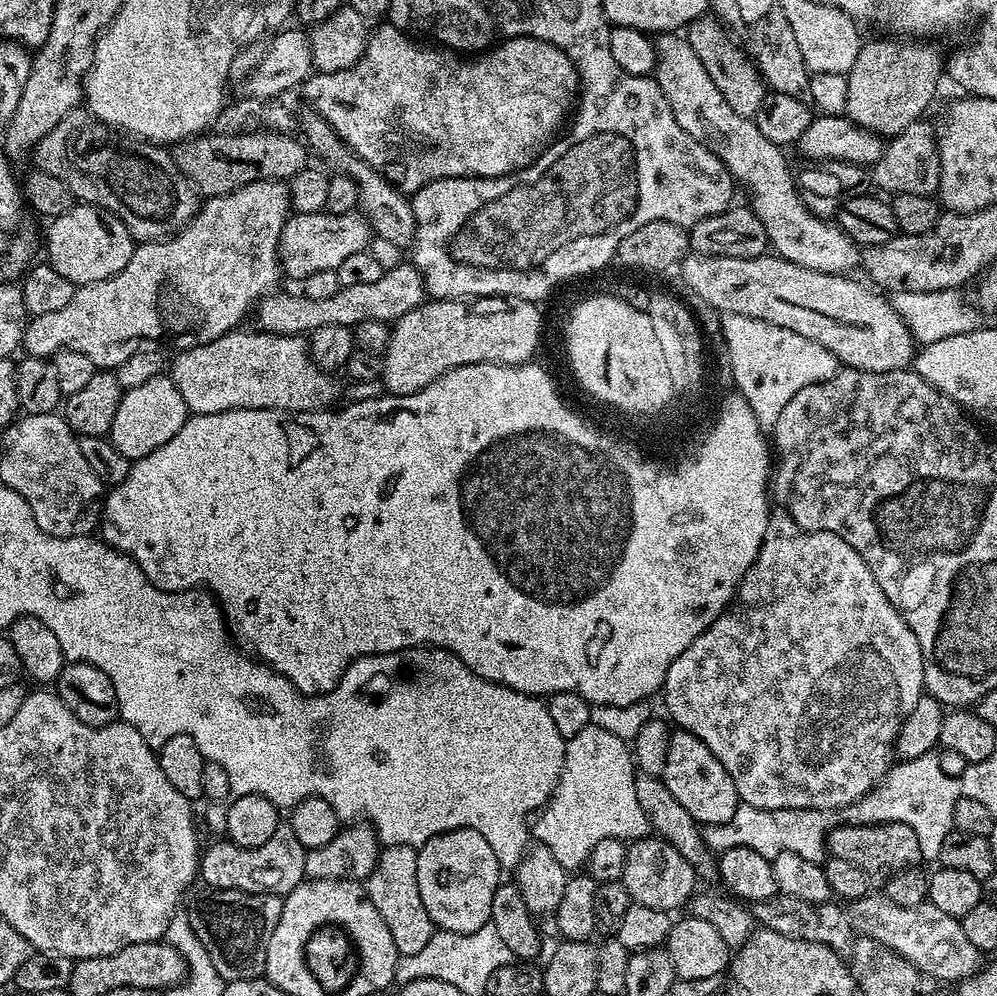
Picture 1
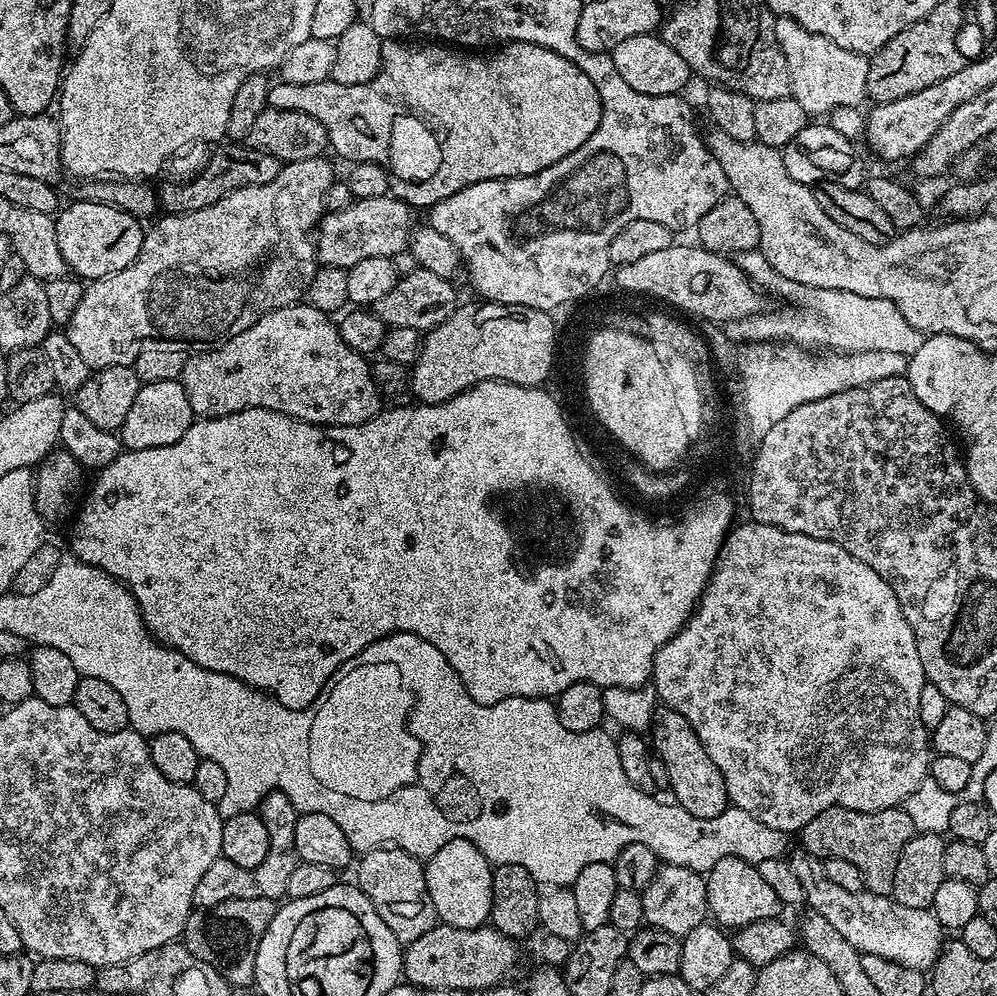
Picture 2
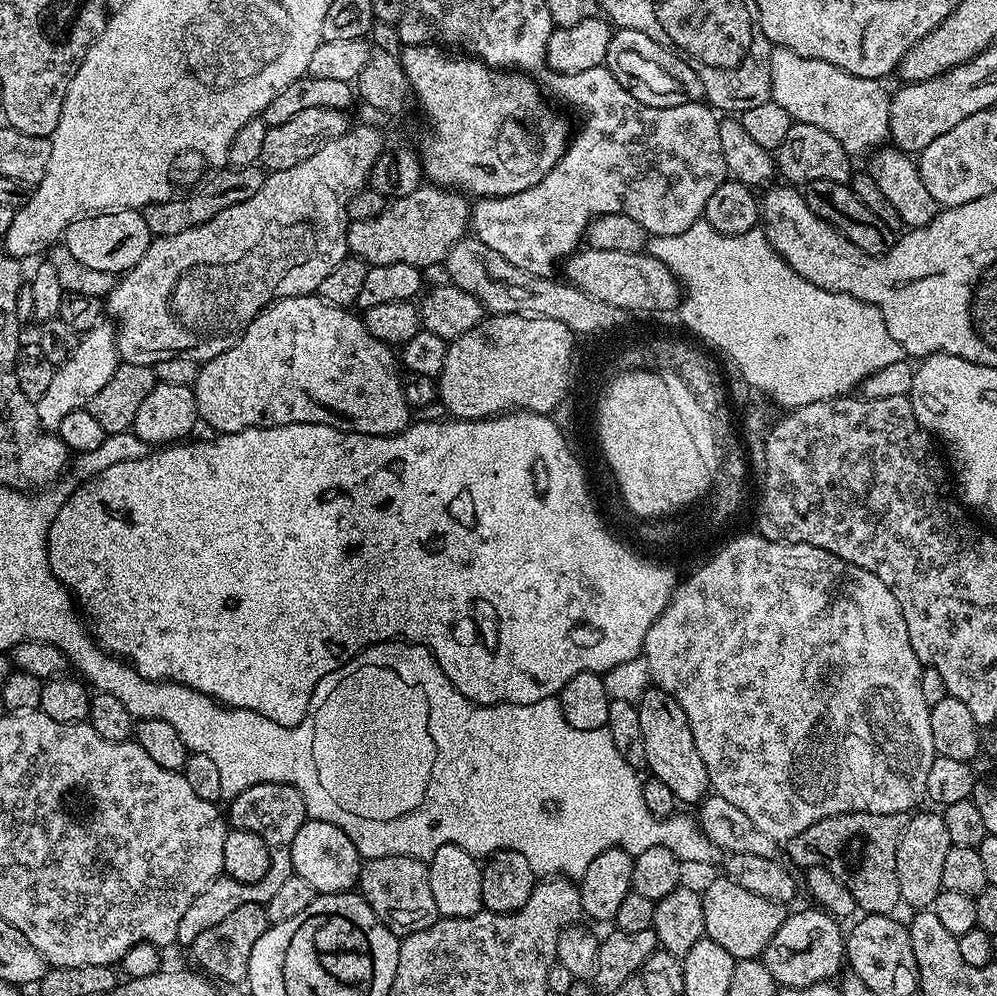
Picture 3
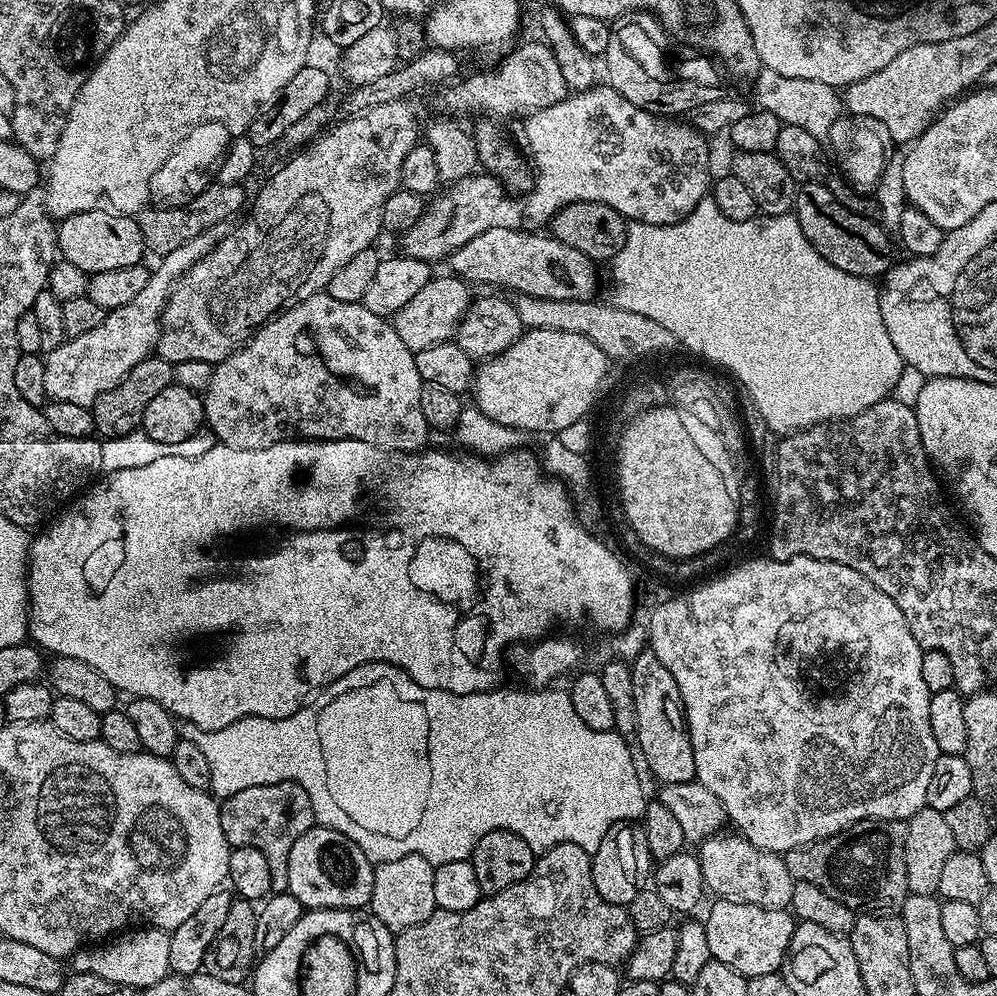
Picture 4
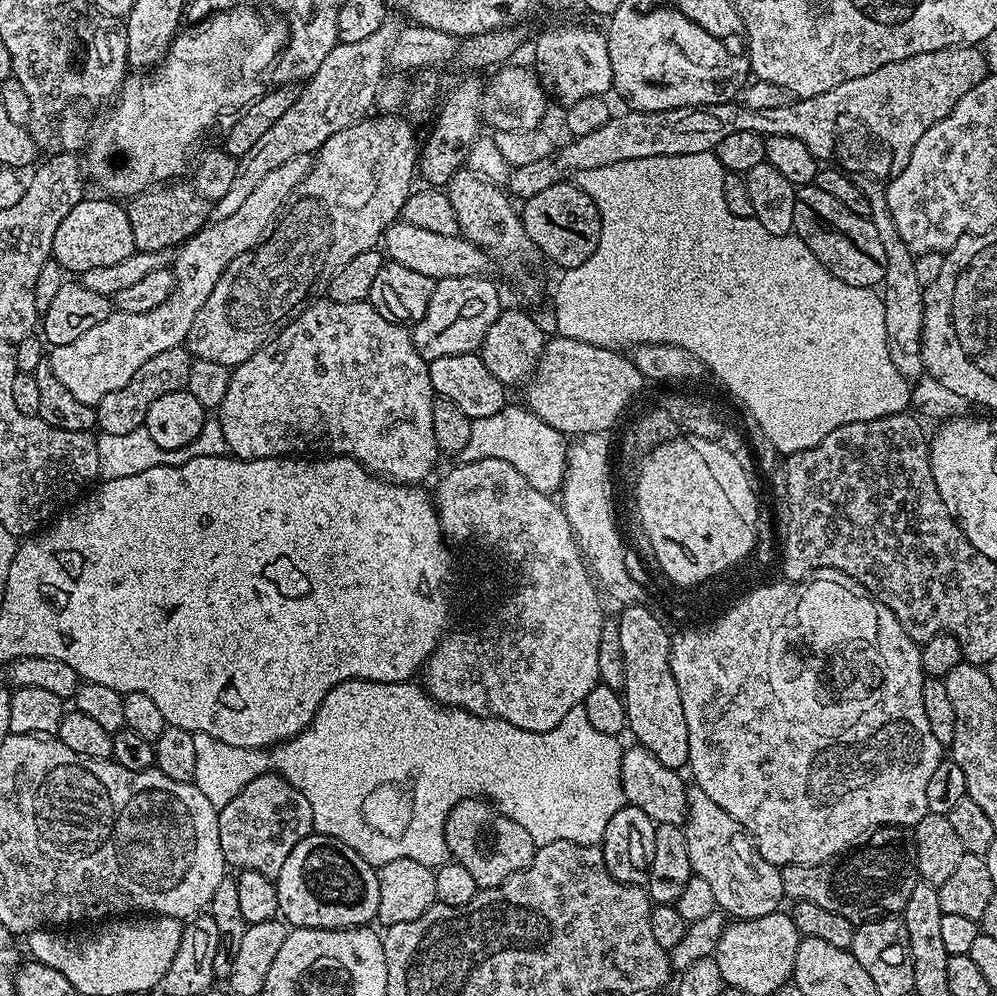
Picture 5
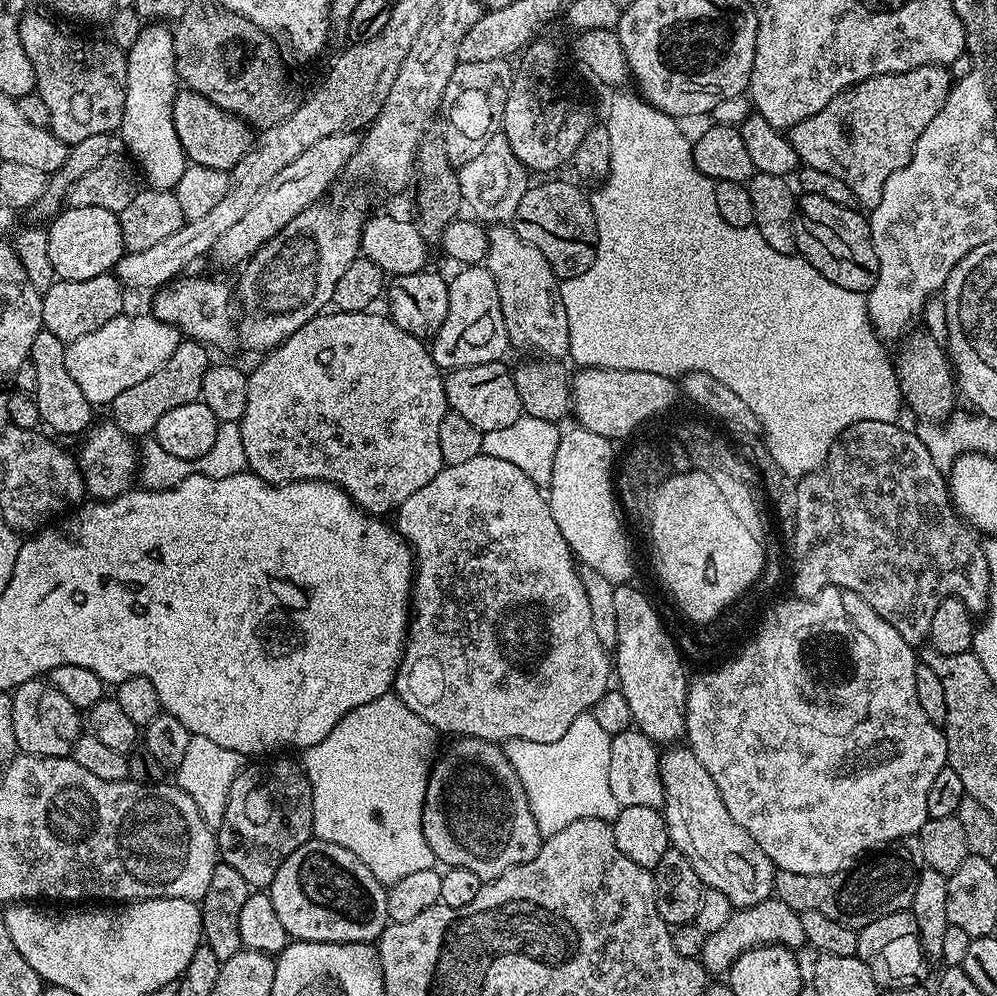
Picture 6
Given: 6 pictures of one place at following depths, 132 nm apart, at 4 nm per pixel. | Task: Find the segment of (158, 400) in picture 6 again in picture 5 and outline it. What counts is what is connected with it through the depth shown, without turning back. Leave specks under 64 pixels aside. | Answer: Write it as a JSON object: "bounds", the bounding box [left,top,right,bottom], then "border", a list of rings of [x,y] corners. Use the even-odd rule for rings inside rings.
{"bounds":[94,346,194,434],"border":[[[181,346],[162,350],[162,354],[154,354],[154,358],[142,362],[142,366],[138,366],[138,371],[134,373],[134,378],[130,378],[130,382],[126,382],[122,390],[113,390],[94,406],[96,428],[106,434],[130,434],[130,430],[144,427],[146,410],[150,410],[156,399],[162,398],[162,394],[174,394],[187,389],[193,361],[194,357],[188,353],[187,347]]]}

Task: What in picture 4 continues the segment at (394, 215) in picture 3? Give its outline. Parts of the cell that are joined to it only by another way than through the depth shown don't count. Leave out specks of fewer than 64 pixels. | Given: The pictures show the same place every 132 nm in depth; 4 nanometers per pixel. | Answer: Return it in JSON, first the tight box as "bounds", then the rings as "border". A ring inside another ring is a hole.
{"bounds":[399,174,506,262],"border":[[[473,174],[453,180],[444,193],[433,195],[427,201],[423,214],[400,237],[399,251],[410,258],[429,262],[447,261],[458,246],[466,246],[470,238],[478,238],[487,228],[493,227],[496,211],[504,204],[506,189],[496,176]]]}

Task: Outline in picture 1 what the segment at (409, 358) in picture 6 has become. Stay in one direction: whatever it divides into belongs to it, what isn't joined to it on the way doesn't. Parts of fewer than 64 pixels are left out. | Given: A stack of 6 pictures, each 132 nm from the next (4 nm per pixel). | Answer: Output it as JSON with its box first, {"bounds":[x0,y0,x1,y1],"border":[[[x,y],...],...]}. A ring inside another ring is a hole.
{"bounds":[170,330,340,414],"border":[[[233,330],[214,342],[199,344],[175,353],[170,360],[170,375],[182,402],[186,402],[189,413],[218,414],[235,408],[277,408],[280,412],[318,412],[328,410],[337,403],[340,384],[333,373],[326,372],[312,360],[308,341],[304,336],[283,336],[273,332],[244,332]]]}

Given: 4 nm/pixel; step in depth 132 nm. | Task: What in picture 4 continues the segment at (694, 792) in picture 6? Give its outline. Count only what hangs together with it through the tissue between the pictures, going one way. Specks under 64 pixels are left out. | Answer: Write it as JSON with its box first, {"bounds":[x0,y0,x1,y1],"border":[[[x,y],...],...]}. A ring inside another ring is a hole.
{"bounds":[698,834,796,910],"border":[[[717,834],[699,845],[698,855],[702,866],[704,887],[713,897],[743,904],[762,906],[766,910],[787,909],[792,903],[796,881],[786,870],[783,855],[763,852],[739,834]]]}

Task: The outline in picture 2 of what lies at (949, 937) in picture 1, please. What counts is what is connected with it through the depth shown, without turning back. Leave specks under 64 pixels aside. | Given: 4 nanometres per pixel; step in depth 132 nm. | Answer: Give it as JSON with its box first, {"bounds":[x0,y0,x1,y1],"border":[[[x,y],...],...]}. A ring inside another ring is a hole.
{"bounds":[789,848,946,971],"border":[[[798,848],[789,855],[792,871],[802,885],[807,907],[820,915],[837,930],[846,942],[850,942],[861,955],[886,958],[898,962],[907,969],[931,971],[946,943],[946,932],[929,907],[908,907],[891,896],[874,894],[868,889],[850,891],[825,877],[821,857],[810,855]]]}

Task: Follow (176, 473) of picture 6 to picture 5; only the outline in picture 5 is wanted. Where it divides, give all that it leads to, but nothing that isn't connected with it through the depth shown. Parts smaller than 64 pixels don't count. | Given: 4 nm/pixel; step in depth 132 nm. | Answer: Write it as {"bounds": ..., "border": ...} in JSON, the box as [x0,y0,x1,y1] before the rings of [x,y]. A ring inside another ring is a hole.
{"bounds":[96,418,228,480],"border":[[[216,418],[205,419],[202,434],[198,434],[198,438],[194,438],[194,442],[190,442],[190,446],[178,450],[162,450],[162,446],[158,446],[158,442],[154,442],[154,438],[150,438],[150,434],[143,427],[138,430],[130,430],[130,434],[100,432],[96,436],[96,445],[98,446],[100,476],[104,480],[130,478],[130,474],[142,474],[142,470],[154,470],[154,466],[181,464],[190,458],[222,456],[228,452],[226,434],[222,434],[222,426],[219,419]]]}

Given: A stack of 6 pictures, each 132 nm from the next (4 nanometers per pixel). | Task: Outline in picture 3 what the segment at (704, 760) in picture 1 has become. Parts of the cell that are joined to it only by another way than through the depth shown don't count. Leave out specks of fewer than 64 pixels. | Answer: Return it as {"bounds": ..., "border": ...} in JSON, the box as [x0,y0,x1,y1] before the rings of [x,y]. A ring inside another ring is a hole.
{"bounds":[636,686,710,805],"border":[[[650,686],[636,704],[638,722],[642,722],[642,734],[646,738],[646,768],[651,775],[662,778],[676,795],[681,805],[699,805],[709,795],[710,785],[702,754],[694,746],[694,734],[690,734],[690,722],[682,714],[682,706],[666,690]]]}

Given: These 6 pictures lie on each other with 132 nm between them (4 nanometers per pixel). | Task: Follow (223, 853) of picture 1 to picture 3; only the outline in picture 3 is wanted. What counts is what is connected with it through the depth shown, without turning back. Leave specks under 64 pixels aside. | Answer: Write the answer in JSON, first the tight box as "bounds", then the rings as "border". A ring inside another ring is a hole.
{"bounds":[176,782,306,946],"border":[[[266,782],[265,784],[250,786],[230,800],[228,812],[226,808],[226,820],[232,828],[250,830],[258,834],[266,842],[270,850],[270,870],[266,870],[266,878],[262,882],[253,884],[243,884],[234,882],[234,878],[221,875],[194,902],[190,902],[186,914],[182,914],[182,922],[178,922],[178,934],[176,944],[190,946],[198,934],[210,930],[210,926],[215,926],[218,922],[223,922],[228,915],[238,906],[247,904],[267,905],[270,898],[274,898],[274,893],[286,883],[286,878],[293,876],[292,870],[292,847],[294,846],[294,834],[304,825],[306,819],[302,794],[292,785],[275,784]]]}

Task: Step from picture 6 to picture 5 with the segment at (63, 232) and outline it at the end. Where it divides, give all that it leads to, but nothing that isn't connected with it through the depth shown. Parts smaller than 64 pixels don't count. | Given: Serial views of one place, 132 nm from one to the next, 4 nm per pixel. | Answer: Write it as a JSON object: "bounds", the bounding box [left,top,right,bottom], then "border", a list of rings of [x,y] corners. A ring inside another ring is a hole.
{"bounds":[52,198,136,274],"border":[[[112,198],[99,199],[80,200],[78,206],[74,206],[74,210],[70,210],[70,214],[66,214],[66,218],[62,218],[62,222],[58,222],[58,230],[54,230],[52,259],[57,260],[64,267],[65,273],[79,274],[86,270],[95,270],[98,266],[114,266],[114,262],[122,262],[122,258],[130,258],[130,254],[136,251],[127,207]]]}

